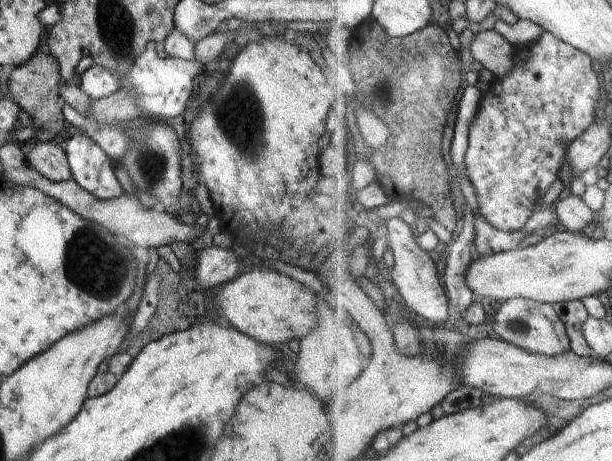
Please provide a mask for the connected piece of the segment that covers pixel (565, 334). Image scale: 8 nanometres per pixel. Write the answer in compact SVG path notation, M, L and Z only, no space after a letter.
M525 297L504 301L493 328L501 338L534 353L555 356L571 350L572 340L566 322L552 303L542 303Z

